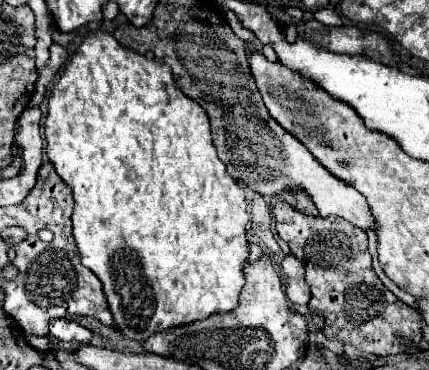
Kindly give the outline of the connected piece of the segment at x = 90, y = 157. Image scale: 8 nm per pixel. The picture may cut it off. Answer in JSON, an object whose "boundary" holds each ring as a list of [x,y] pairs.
{"boundary":[[[111,33],[89,35],[85,43],[77,47],[71,55],[69,63],[63,67],[59,81],[53,83],[51,93],[47,97],[47,119],[45,119],[45,139],[47,139],[47,157],[55,165],[59,177],[69,183],[73,189],[75,209],[73,209],[73,237],[81,255],[81,263],[91,269],[103,283],[103,291],[107,295],[109,309],[113,313],[115,325],[125,339],[145,341],[149,335],[185,325],[197,319],[205,319],[213,313],[227,313],[237,307],[239,291],[245,283],[243,279],[243,263],[247,261],[247,237],[245,225],[249,221],[247,201],[243,189],[235,183],[235,179],[225,171],[225,163],[219,161],[213,139],[209,117],[199,103],[189,99],[177,85],[171,75],[171,69],[159,61],[145,59],[133,49],[123,47]]]}

